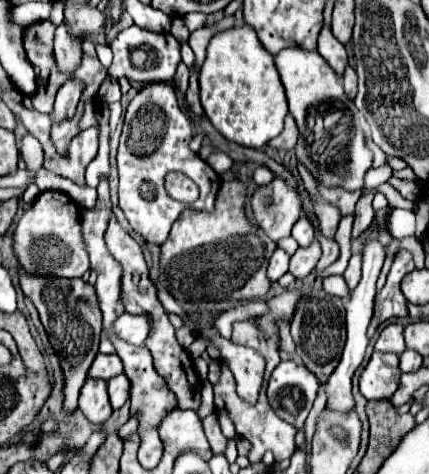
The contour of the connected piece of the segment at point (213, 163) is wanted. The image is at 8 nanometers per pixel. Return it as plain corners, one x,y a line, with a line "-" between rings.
216,151
211,154
211,156
207,158
207,163
212,168
215,168
217,174
223,174
223,172
227,172
227,170
233,166
233,160
226,153
221,151

